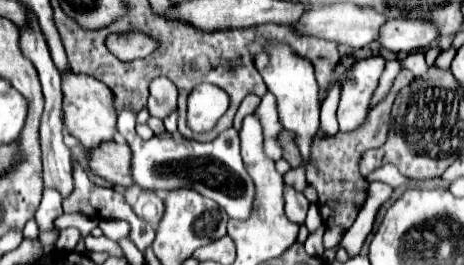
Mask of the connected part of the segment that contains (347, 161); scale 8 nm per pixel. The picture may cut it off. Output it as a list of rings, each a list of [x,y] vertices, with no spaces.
[[[401,70],[399,76],[395,78],[391,90],[387,92],[387,96],[371,110],[371,114],[367,116],[367,126],[361,126],[359,130],[353,130],[353,132],[339,132],[337,136],[333,136],[331,140],[327,138],[321,138],[321,136],[315,136],[313,142],[311,142],[311,156],[309,160],[303,160],[301,154],[299,154],[299,148],[295,144],[295,134],[291,132],[283,132],[279,136],[281,140],[281,146],[283,146],[283,158],[291,164],[291,168],[297,168],[301,164],[305,164],[305,176],[307,176],[307,184],[313,186],[319,194],[319,212],[325,220],[327,226],[331,224],[341,224],[345,228],[349,228],[357,216],[357,212],[361,210],[365,198],[367,198],[367,182],[365,178],[359,174],[359,168],[357,168],[357,162],[363,154],[363,150],[369,150],[369,148],[379,148],[385,144],[387,140],[387,134],[391,130],[391,108],[393,108],[393,102],[399,94],[401,88],[409,86],[413,80],[413,74],[409,70]]]

